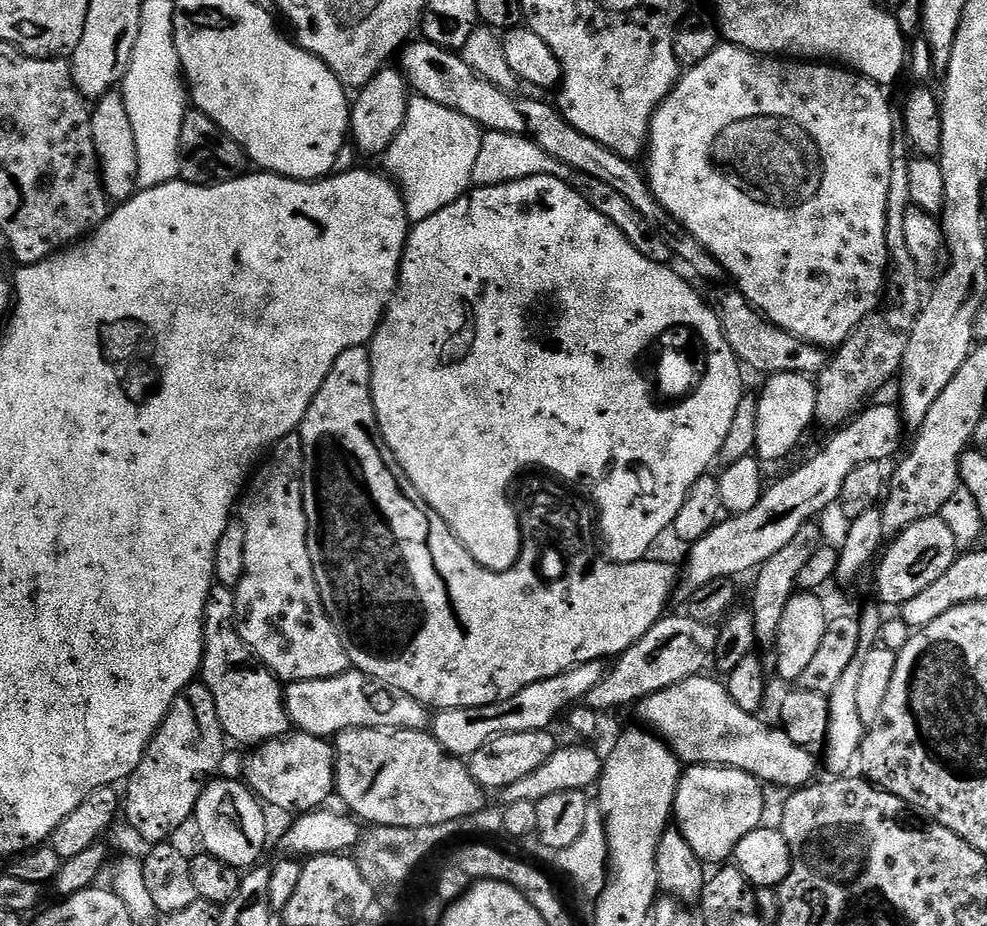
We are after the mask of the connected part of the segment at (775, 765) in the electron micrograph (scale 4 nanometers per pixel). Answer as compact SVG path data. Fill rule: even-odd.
M708 674L691 676L658 694L648 696L635 705L634 711L640 715L639 723L647 726L655 735L659 736L676 756L677 760L688 766L697 764L715 764L725 768L737 768L749 772L765 785L777 784L780 788L795 790L806 784L813 783L818 768L818 760L807 748L800 748L779 727L767 728L759 719L759 715L742 710L730 698L727 687L716 680L711 680Z

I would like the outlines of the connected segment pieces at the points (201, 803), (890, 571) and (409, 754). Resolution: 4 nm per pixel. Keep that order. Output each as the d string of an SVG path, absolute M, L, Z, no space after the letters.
M213 779L198 798L194 825L200 831L200 840L204 843L203 851L210 856L216 856L222 862L241 870L247 870L257 863L256 860L264 852L268 844L268 820L264 817L265 809L261 801L253 796L247 783L239 779Z
M940 515L922 518L922 522L914 522L914 526L891 537L890 543L878 557L874 572L876 570L876 592L881 600L879 603L899 606L910 602L910 598L922 594L926 586L942 578L942 574L950 570L957 555L958 545L954 534Z
M351 728L345 732L339 732L334 738L334 747L336 750L336 786L335 795L340 795L340 800L345 804L347 811L351 813L357 821L363 822L368 826L381 828L382 826L398 826L399 828L417 828L418 826L438 826L445 824L451 820L460 821L463 816L469 816L475 812L481 812L486 806L485 789L478 786L478 782L474 782L474 778L470 774L467 763L461 757L450 756L448 752L436 741L436 737L431 731L415 732L409 728Z

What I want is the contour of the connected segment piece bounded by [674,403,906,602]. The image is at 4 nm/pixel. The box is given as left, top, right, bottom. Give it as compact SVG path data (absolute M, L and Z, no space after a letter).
M895 403L876 404L873 408L865 407L859 415L831 433L832 441L817 456L810 457L801 468L796 468L789 476L782 477L773 488L772 485L765 487L764 496L758 502L758 506L754 506L754 510L746 510L746 514L737 516L729 515L721 520L718 526L714 526L714 530L710 530L706 538L694 542L687 549L688 561L684 564L684 572L682 568L682 575L674 592L675 599L677 601L680 599L680 602L688 601L694 594L694 590L702 590L702 586L706 586L706 582L714 582L714 578L740 578L743 572L755 573L756 569L763 566L767 560L774 558L778 550L783 550L794 539L794 534L802 530L804 524L809 523L819 512L826 511L831 504L833 507L839 501L842 485L857 466L862 466L862 462L871 460L888 462L892 455L895 457L901 451L900 439L904 435L906 435L904 417L901 416L900 409Z

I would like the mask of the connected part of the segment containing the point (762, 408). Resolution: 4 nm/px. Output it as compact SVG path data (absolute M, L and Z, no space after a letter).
M778 372L767 377L764 389L758 392L756 409L758 410L758 438L755 455L761 461L780 460L788 456L800 444L804 431L816 420L816 385L802 372Z

